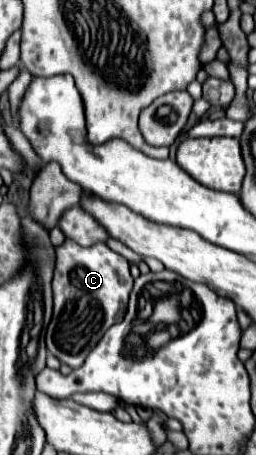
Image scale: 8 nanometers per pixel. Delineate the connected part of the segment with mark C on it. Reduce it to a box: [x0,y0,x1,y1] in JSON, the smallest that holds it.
[45,239,133,369]

